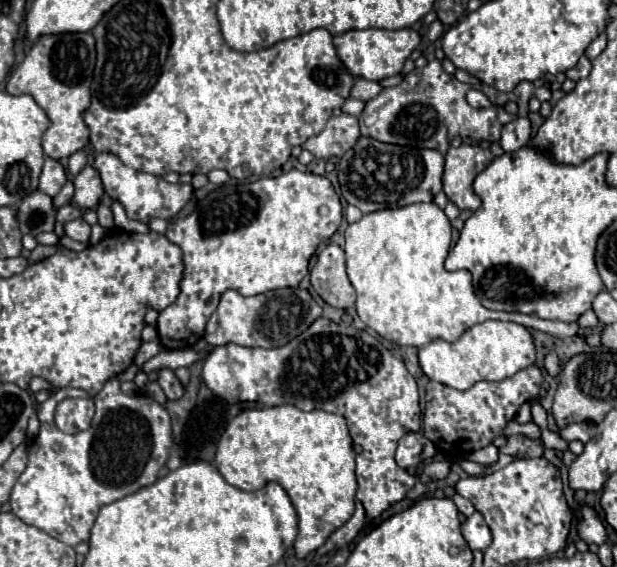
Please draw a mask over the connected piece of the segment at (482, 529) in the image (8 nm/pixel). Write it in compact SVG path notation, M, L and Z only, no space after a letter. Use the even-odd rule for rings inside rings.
M473 513L463 525L461 525L461 533L469 545L469 549L485 549L491 543L491 531L485 525L481 513Z

